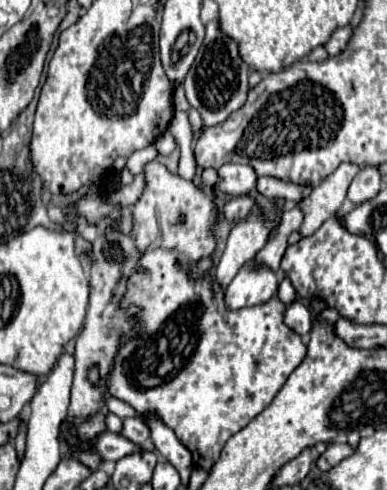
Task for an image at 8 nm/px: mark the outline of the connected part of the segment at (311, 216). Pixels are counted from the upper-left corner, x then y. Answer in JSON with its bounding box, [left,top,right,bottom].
[300,164,360,238]

